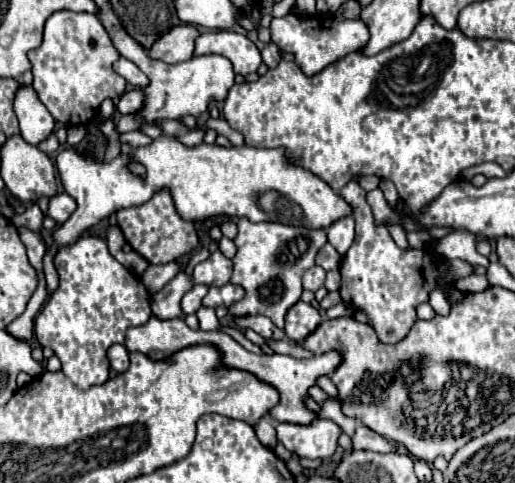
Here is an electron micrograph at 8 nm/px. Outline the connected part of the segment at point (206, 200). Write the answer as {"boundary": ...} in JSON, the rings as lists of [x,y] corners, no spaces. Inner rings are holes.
{"boundary":[[[159,135],[149,145],[137,147],[131,153],[119,153],[111,161],[97,159],[97,155],[77,153],[75,147],[67,147],[57,155],[55,161],[61,183],[67,193],[77,201],[77,211],[71,219],[53,231],[53,245],[43,257],[47,289],[53,293],[59,285],[59,275],[53,267],[53,255],[61,245],[73,243],[83,231],[109,219],[111,213],[127,207],[147,203],[155,193],[167,189],[177,213],[185,221],[205,223],[215,217],[247,217],[249,221],[277,221],[285,225],[327,229],[333,221],[351,215],[351,207],[333,193],[333,189],[315,177],[309,169],[293,165],[285,157],[285,149],[263,149],[263,147],[221,147],[199,143],[187,147],[179,137]],[[129,163],[145,167],[145,175],[129,171]]]}

